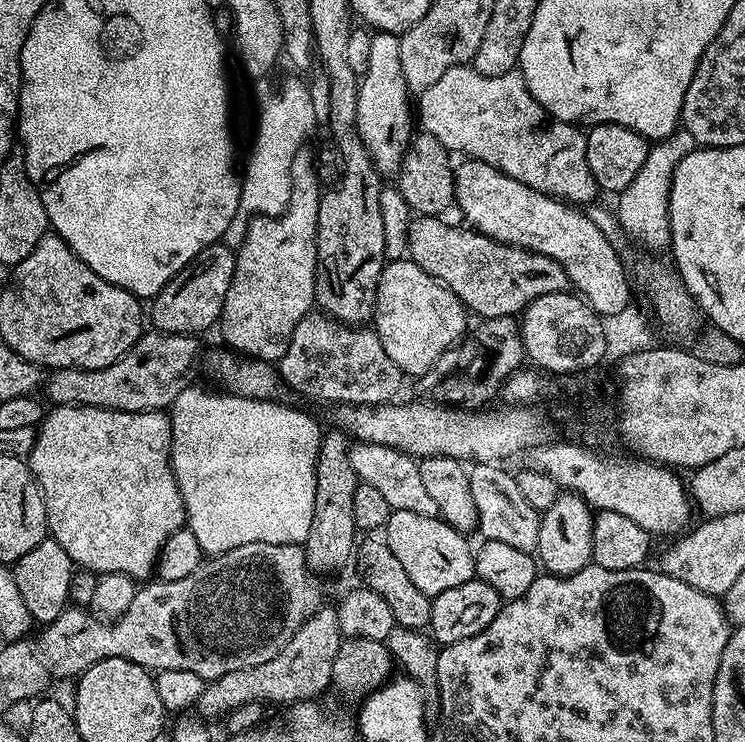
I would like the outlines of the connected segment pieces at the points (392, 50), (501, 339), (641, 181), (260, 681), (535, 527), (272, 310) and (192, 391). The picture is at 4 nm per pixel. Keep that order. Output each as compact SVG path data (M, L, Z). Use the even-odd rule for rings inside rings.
M372 32L370 62L358 80L356 133L362 138L381 177L395 177L414 135L414 100L402 72L402 46L395 32Z
M503 316L493 320L481 323L481 328L476 333L465 335L464 339L453 344L451 348L446 349L442 358L430 366L428 372L415 377L416 392L421 401L438 404L441 406L451 406L461 410L480 410L491 402L495 396L501 395L504 381L510 379L512 375L521 371L525 367L526 357L524 355L524 343L522 334L516 316Z
M677 130L671 132L664 140L655 141L649 147L648 160L638 170L634 182L626 186L626 190L619 193L620 205L615 205L616 217L624 227L625 237L641 240L648 248L669 247L672 235L670 234L670 218L668 217L668 203L670 202L670 186L674 178L674 170L686 154L690 154L697 147L695 138L689 132Z
M335 607L317 608L316 613L297 630L294 638L282 646L280 653L270 658L270 662L262 662L262 666L250 666L246 670L230 670L230 674L222 674L217 680L207 681L205 690L200 695L199 715L204 718L223 718L238 706L250 702L289 706L296 701L319 697L319 692L324 692L327 688L329 690L332 684L331 670L341 639Z
M475 464L469 471L470 490L478 516L478 532L484 540L507 543L518 550L535 553L541 515L519 493L515 477L503 468L497 464Z
M298 155L292 163L292 197L288 209L275 218L258 216L249 220L244 241L235 249L234 278L230 290L226 290L226 302L218 321L218 329L224 335L223 343L231 351L251 356L254 360L279 362L286 354L286 346L290 346L294 326L313 311L316 303L316 223L321 195L322 181L314 167L313 157Z
M189 386L178 394L170 409L172 422L172 469L174 478L178 482L178 490L182 494L184 503L184 519L186 527L194 534L201 553L219 554L229 552L238 546L246 546L246 542L274 542L275 544L303 545L310 534L310 522L314 514L314 490L316 489L316 455L320 449L322 428L316 425L312 416L299 412L296 408L287 408L281 402L271 400L251 400L245 396L219 394L211 396L204 388Z

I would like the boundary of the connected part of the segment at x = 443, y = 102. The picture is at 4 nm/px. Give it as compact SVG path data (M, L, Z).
M468 64L446 70L446 74L442 74L434 86L419 93L418 124L423 131L438 138L438 142L442 142L450 154L461 152L461 157L485 160L510 178L554 196L557 200L573 206L587 206L597 199L596 179L594 174L590 174L590 166L586 162L587 135L583 131L579 132L576 124L549 116L546 109L530 94L519 71L487 76Z

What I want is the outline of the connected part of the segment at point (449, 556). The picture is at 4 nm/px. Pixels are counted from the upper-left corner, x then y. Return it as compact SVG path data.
M410 510L393 511L386 525L386 543L398 558L410 582L425 596L434 597L442 590L462 586L473 579L476 571L473 545L468 545L463 535L451 528L440 516L410 514Z

